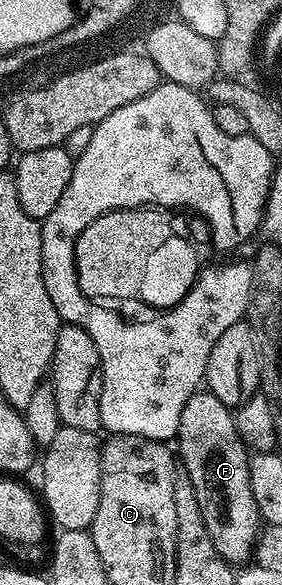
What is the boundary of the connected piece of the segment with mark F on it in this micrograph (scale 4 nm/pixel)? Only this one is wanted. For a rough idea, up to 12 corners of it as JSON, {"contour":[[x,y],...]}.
{"contour":[[199,391],[176,453],[231,566],[260,532],[251,454],[234,413]]}

